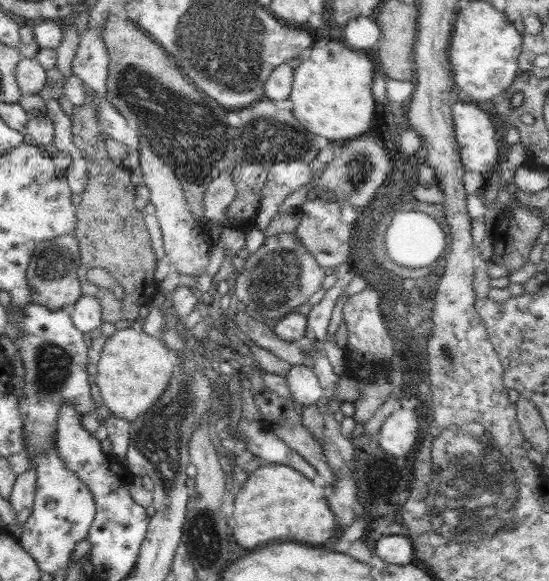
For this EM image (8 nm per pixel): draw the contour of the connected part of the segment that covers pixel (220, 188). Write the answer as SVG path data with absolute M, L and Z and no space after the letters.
M232 169L223 170L215 179L211 180L204 193L204 217L213 222L221 223L228 227L226 209L233 203L236 196L236 185L232 180Z

